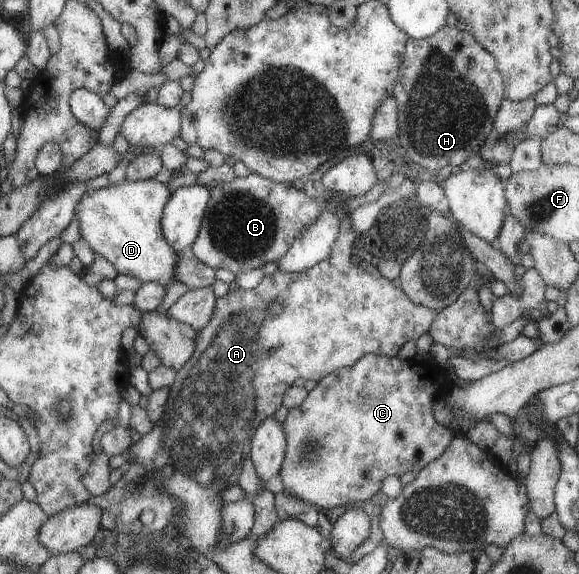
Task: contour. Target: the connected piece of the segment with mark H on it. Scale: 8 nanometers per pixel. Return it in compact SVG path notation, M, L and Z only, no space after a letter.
M448 26L426 39L408 39L392 95L399 115L396 133L407 153L405 159L427 169L463 164L473 153L478 153L489 134L493 133L496 117L507 98L493 55L471 33Z

